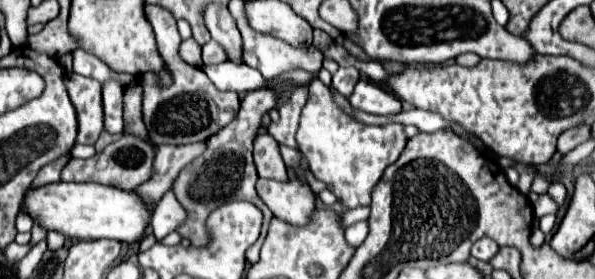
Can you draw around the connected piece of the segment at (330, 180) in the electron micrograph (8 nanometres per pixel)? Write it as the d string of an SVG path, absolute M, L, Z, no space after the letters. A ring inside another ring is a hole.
M319 78L309 84L309 100L301 112L301 124L297 130L299 150L313 176L325 182L327 190L331 190L345 208L369 206L373 186L383 176L385 168L399 158L407 140L403 124L361 124L337 106L331 90Z

